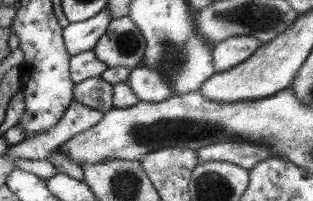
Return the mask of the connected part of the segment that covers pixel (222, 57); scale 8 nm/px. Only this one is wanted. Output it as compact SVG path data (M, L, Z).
M232 36L212 47L212 63L216 73L226 71L250 57L260 42L250 36Z

